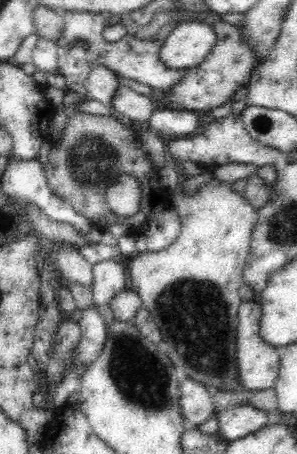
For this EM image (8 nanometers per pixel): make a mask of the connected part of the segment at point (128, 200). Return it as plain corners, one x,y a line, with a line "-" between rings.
123,174
105,191
104,197
108,207
117,216
133,216
139,212
141,204
141,183
137,178

